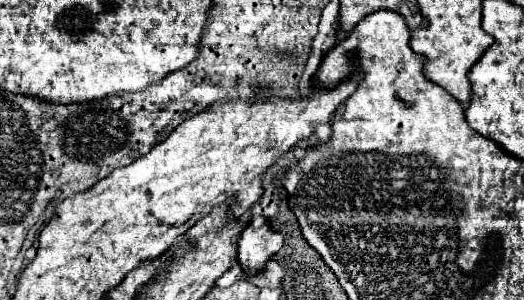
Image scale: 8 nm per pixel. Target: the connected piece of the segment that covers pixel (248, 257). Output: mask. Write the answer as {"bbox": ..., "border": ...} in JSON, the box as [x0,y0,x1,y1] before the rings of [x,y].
{"bbox":[237,218,284,270],"border":[[[253,218],[253,222],[241,232],[238,242],[237,260],[249,270],[259,270],[283,246],[284,239],[263,218]]]}

